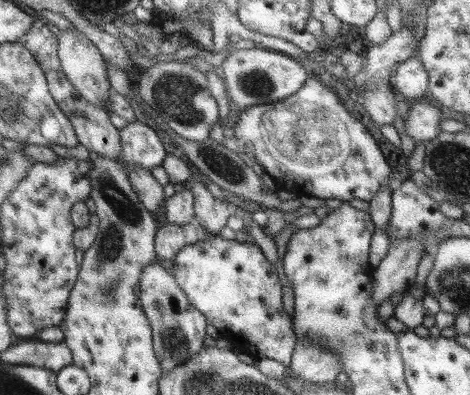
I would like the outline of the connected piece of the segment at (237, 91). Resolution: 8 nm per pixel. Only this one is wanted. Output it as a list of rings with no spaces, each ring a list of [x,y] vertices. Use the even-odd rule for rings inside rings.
[[[258,47],[235,51],[226,57],[219,71],[239,112],[254,105],[284,100],[299,92],[309,78],[308,72],[292,56]]]

